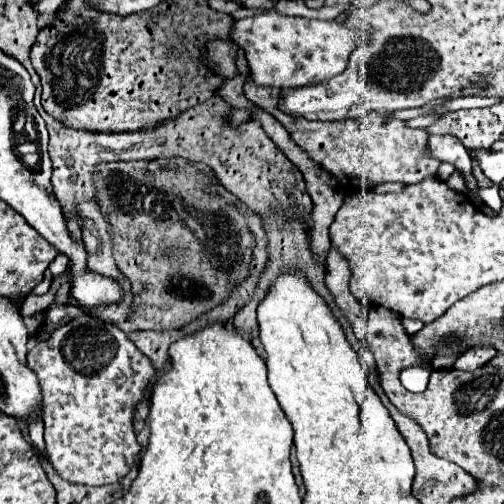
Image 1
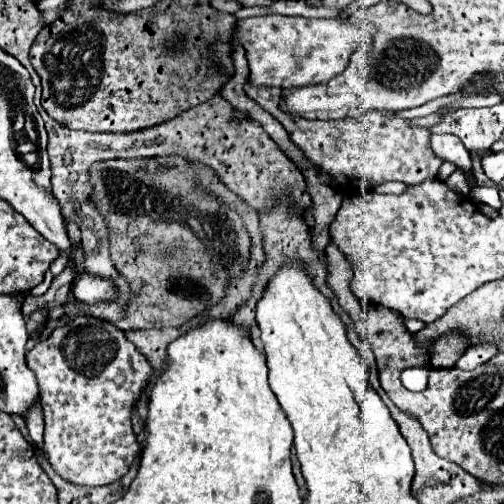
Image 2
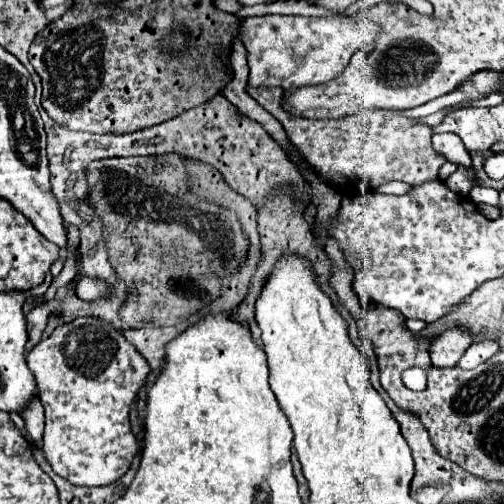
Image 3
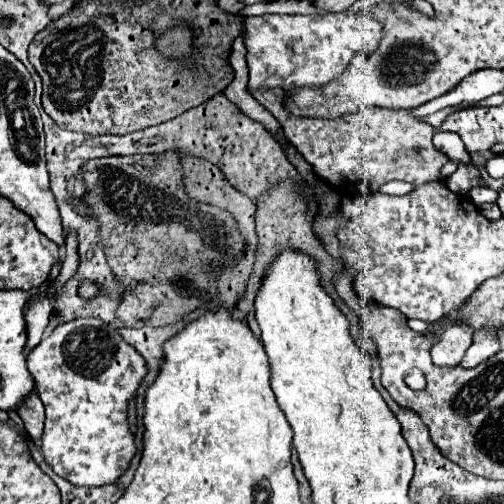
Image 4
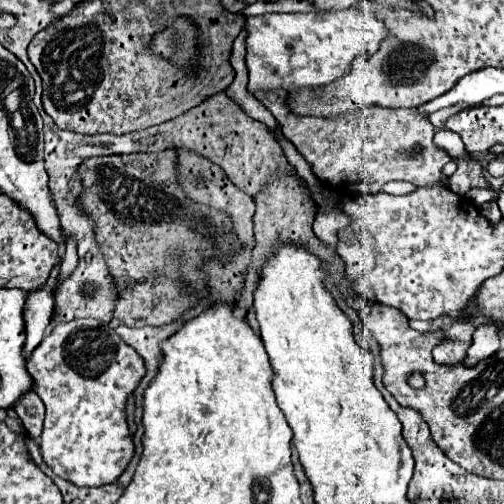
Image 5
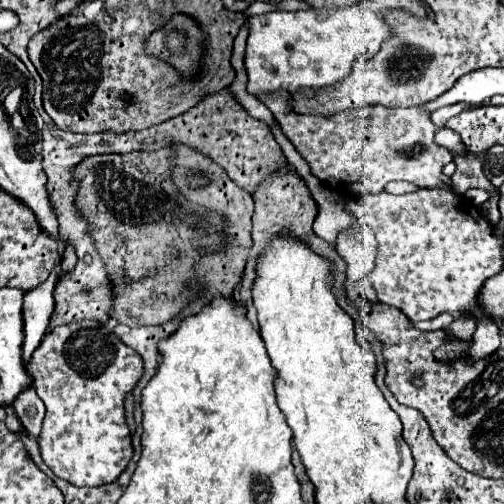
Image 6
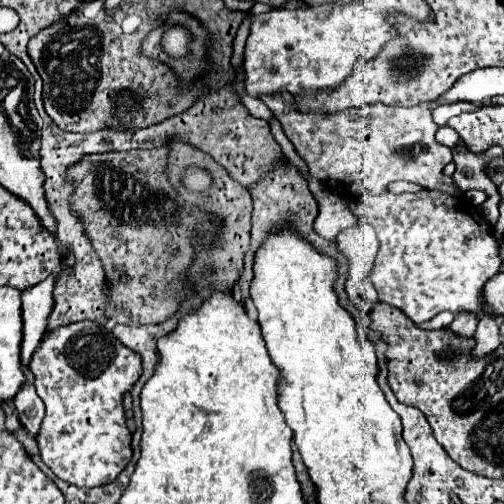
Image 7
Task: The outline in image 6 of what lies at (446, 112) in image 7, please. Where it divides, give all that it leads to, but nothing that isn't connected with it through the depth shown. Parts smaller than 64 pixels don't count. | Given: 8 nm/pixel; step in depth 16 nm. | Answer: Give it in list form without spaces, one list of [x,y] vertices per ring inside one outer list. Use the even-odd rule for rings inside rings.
[[[456,102],[456,104],[450,104],[450,106],[442,106],[442,108],[438,108],[438,110],[432,112],[432,120],[434,120],[434,124],[438,128],[442,128],[450,120],[450,116],[456,116],[456,114],[460,114],[464,110],[472,110],[472,108],[478,108],[478,106],[476,104],[464,104],[464,102]]]

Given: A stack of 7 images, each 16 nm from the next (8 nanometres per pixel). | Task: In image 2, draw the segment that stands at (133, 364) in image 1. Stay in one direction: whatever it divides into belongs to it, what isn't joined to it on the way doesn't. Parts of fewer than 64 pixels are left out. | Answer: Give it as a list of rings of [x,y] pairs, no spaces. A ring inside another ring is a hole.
[[[78,316],[66,324],[60,324],[48,338],[28,350],[26,360],[40,386],[46,416],[44,456],[52,464],[54,472],[80,486],[106,486],[118,482],[130,470],[132,460],[140,450],[132,432],[130,410],[152,374],[148,360],[136,352],[136,346],[126,340],[122,330],[92,316]]]

